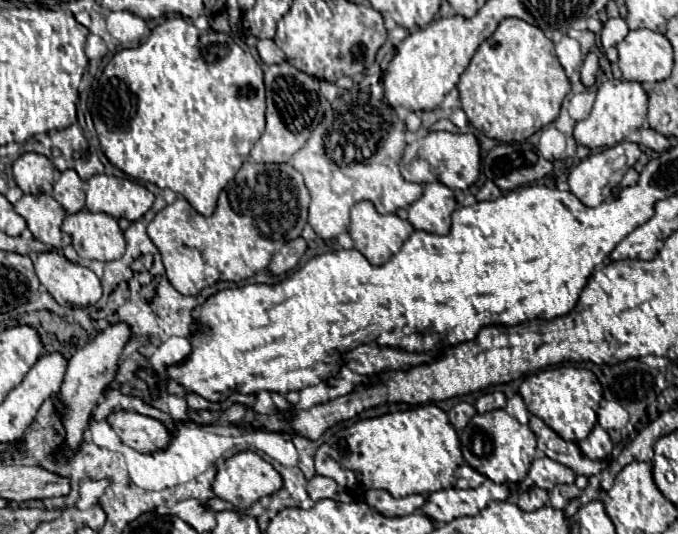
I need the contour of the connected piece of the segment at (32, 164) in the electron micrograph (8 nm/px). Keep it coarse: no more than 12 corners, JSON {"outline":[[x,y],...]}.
{"outline":[[22,153],[14,181],[30,195],[52,193],[56,167],[46,155]]}

